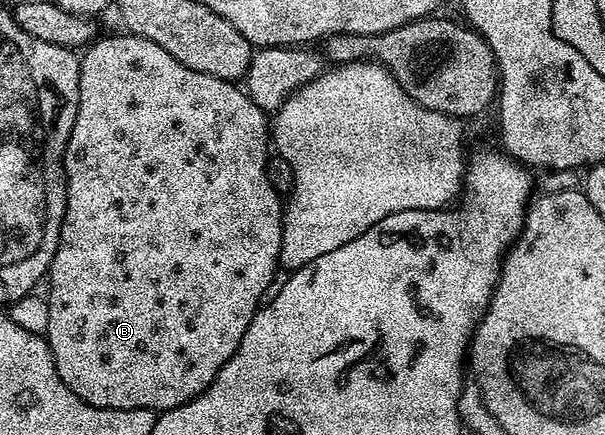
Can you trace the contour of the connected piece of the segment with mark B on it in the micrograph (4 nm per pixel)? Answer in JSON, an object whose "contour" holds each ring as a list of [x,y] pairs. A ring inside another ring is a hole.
{"contour":[[[121,33],[122,35],[110,35],[107,39],[95,38],[81,52],[80,55],[80,105],[76,109],[76,121],[72,125],[72,133],[68,137],[68,145],[64,153],[64,169],[66,170],[66,208],[64,209],[64,221],[60,229],[60,241],[56,253],[52,257],[52,265],[48,272],[48,284],[50,283],[50,295],[46,299],[48,305],[48,329],[45,333],[45,341],[50,346],[50,355],[54,358],[56,373],[60,380],[68,387],[77,399],[82,399],[88,405],[103,407],[104,409],[128,410],[148,409],[155,413],[170,411],[173,407],[179,407],[194,399],[202,391],[210,386],[220,369],[236,353],[240,345],[240,337],[244,337],[244,329],[252,321],[252,317],[262,306],[271,290],[270,282],[274,279],[274,270],[279,270],[278,254],[280,253],[280,241],[282,240],[282,212],[284,210],[283,196],[268,181],[268,115],[258,108],[249,95],[237,82],[220,77],[212,77],[208,73],[196,73],[196,69],[188,69],[188,65],[180,65],[172,53],[160,49],[160,45],[148,41],[139,35]]]}

